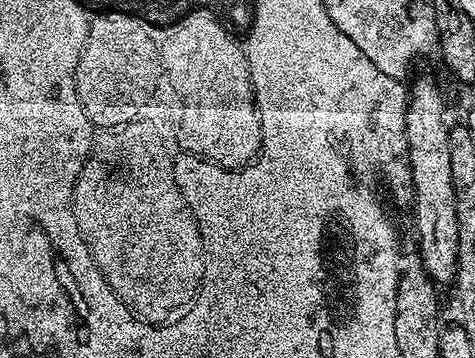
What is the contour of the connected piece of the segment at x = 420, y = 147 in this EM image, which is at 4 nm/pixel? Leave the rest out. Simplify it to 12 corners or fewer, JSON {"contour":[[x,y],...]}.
{"contour":[[412,80],[405,136],[416,250],[434,284],[457,277],[450,124]]}

